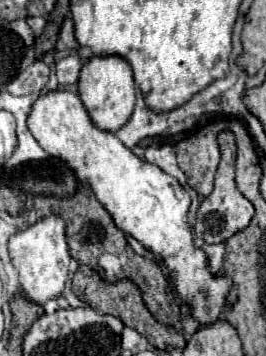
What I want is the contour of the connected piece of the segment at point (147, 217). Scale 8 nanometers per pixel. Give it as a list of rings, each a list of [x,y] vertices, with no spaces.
[[[55,90],[39,96],[27,124],[45,152],[67,162],[79,180],[89,182],[97,200],[107,208],[113,222],[125,234],[131,234],[147,250],[161,256],[167,268],[167,278],[173,282],[177,296],[191,306],[193,318],[201,326],[221,320],[231,280],[211,274],[203,250],[193,244],[191,228],[187,224],[191,204],[187,190],[159,166],[135,156],[113,132],[97,128],[81,98],[69,90]]]

